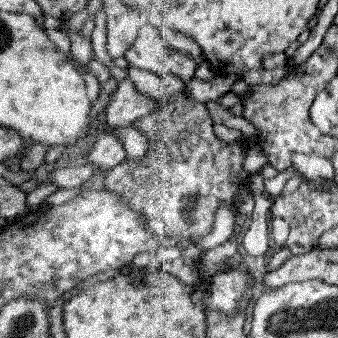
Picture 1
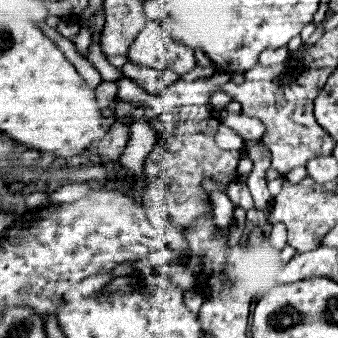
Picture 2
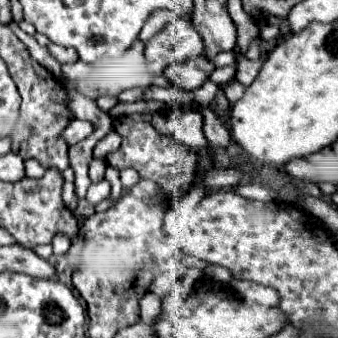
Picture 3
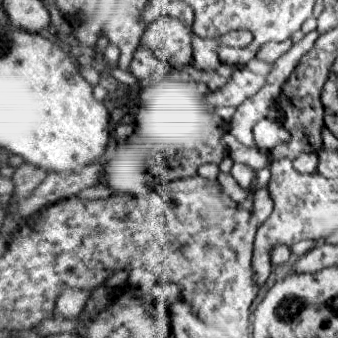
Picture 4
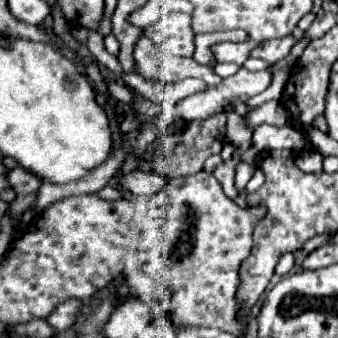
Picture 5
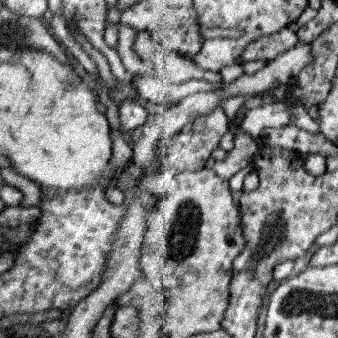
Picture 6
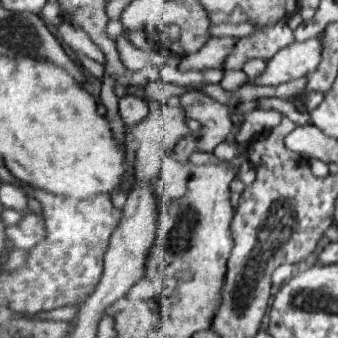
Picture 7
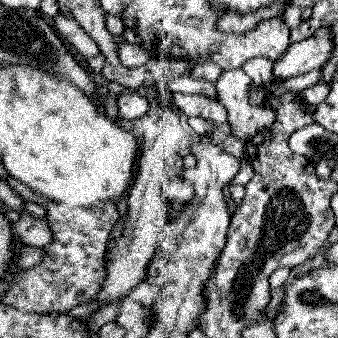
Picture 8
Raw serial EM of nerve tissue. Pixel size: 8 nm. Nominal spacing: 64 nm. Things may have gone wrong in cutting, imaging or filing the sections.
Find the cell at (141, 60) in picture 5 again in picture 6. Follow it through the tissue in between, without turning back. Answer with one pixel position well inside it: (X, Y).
(144, 45)

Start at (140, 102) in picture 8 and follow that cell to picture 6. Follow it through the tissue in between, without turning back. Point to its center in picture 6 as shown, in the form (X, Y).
(133, 114)

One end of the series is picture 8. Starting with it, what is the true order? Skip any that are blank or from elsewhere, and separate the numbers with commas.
8, 7, 6, 5, 4, 3, 2, 1

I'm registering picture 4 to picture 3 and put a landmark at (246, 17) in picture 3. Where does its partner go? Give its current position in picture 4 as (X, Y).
(91, 17)

